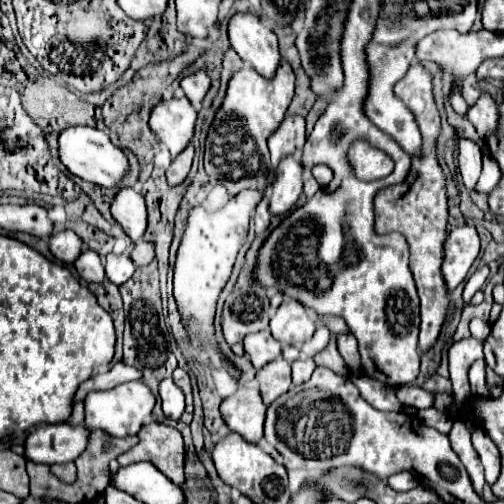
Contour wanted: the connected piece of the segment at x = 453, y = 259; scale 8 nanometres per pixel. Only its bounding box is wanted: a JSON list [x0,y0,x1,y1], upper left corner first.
[442,227,480,291]

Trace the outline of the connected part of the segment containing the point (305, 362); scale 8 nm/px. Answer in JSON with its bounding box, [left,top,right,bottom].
[292,357,316,385]

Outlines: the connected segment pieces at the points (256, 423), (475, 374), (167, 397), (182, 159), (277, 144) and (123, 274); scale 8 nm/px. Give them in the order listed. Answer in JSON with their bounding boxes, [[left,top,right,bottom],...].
[[220,387,266,443],[470,359,490,397],[158,379,184,421],[166,145,194,185],[268,115,306,167],[106,253,134,285]]

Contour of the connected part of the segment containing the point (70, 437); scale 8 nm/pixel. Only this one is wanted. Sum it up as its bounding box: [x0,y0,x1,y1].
[24,423,88,465]

